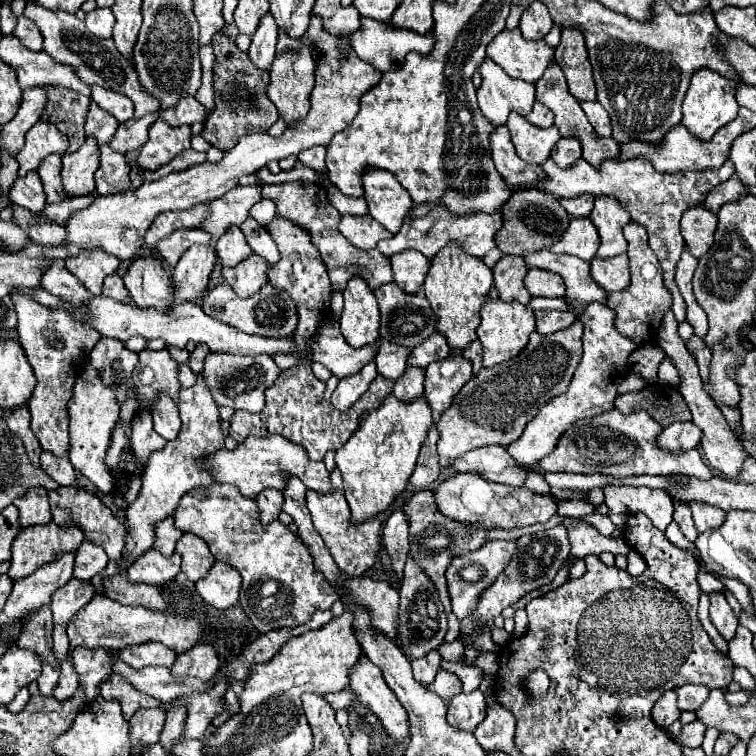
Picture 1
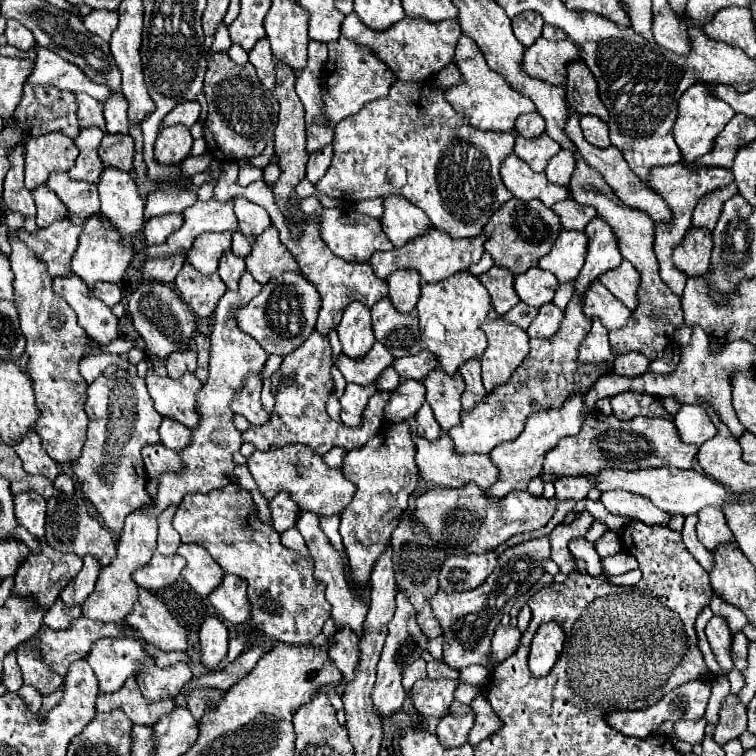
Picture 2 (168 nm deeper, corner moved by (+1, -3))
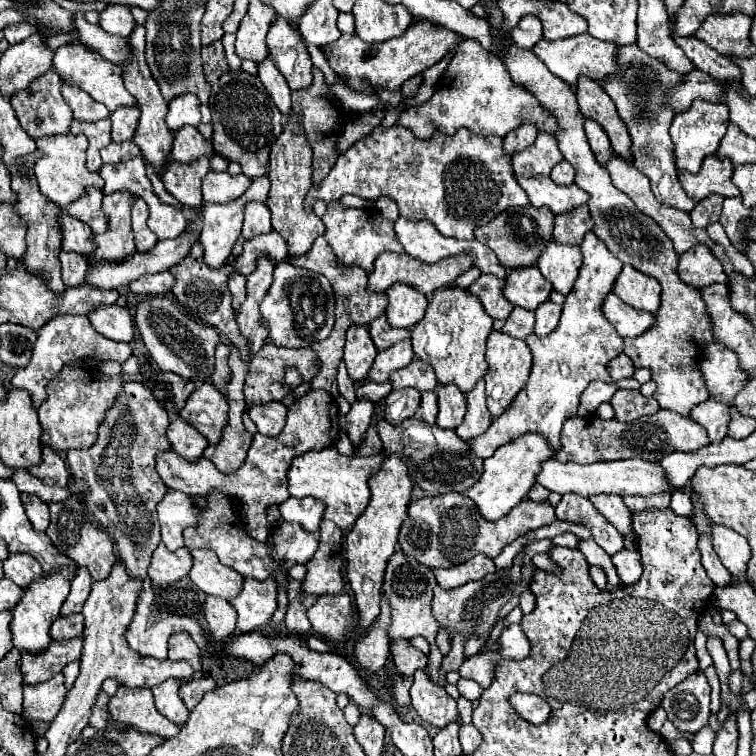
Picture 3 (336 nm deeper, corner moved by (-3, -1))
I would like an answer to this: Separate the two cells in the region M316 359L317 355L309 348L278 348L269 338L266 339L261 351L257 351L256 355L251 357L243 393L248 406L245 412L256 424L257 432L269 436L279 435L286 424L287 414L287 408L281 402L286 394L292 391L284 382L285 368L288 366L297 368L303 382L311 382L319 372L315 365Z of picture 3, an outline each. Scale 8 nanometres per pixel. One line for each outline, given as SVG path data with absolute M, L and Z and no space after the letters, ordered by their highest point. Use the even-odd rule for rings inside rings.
M267 338L261 351L257 351L256 355L251 357L251 362L249 363L249 372L246 376L243 390L247 406L282 402L286 394L292 391L284 382L285 368L288 366L297 368L303 382L311 382L312 378L319 372L315 365L316 359L317 355L309 348L278 348Z
M281 402L251 404L245 412L256 424L257 432L262 435L279 435L286 424L287 408Z

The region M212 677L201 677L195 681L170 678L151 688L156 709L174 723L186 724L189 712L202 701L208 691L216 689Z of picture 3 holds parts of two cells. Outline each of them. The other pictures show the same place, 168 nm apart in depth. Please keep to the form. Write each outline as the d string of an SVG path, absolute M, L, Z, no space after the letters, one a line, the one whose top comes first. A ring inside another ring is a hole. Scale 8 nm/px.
M201 677L195 681L188 681L183 683L179 690L179 696L186 704L186 708L189 709L189 712L192 712L192 709L202 701L202 698L208 691L216 689L217 684L212 677Z
M170 678L151 688L156 709L161 715L165 715L165 718L181 725L186 724L189 717L189 709L179 696L183 683L187 683L184 678Z

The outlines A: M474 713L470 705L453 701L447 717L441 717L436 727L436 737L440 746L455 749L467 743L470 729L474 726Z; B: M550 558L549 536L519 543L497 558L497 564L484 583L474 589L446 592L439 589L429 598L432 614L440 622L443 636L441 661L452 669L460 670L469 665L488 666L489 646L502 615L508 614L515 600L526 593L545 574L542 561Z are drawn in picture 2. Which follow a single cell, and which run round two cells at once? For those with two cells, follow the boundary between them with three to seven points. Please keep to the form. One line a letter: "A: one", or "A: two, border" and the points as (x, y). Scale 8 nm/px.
A: one
B: one

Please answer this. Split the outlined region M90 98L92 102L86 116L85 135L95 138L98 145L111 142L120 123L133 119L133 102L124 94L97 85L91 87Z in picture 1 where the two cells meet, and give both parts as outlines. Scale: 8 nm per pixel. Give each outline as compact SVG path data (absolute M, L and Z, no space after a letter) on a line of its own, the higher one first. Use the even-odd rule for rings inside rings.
M94 85L91 87L90 98L99 105L99 108L115 117L119 123L128 122L134 117L133 102L124 94Z
M94 101L91 102L84 127L86 137L95 138L98 145L108 143L115 136L119 126L120 123L115 117L99 108Z

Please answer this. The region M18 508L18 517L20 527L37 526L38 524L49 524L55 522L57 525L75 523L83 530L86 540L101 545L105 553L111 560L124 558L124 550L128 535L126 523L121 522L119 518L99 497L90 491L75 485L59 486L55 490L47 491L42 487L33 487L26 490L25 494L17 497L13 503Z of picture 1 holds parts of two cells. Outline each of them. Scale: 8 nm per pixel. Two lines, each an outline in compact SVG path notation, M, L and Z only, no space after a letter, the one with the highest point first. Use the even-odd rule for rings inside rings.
M75 485L59 486L55 490L48 491L50 513L52 521L57 525L64 526L65 524L75 523L83 530L83 535L86 540L101 545L105 549L105 553L111 560L124 558L124 550L128 535L126 523L121 522L119 518L99 497L92 494L90 491Z
M30 488L25 494L17 497L12 504L18 508L20 527L52 522L48 491L45 488Z

